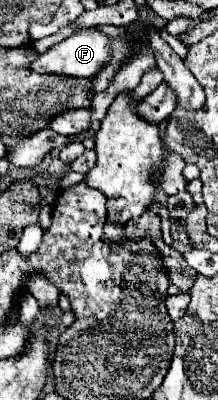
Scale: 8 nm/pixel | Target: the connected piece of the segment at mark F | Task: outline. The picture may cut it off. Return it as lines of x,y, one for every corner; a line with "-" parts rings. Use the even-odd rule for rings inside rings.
100,29
78,31
78,33
70,35
68,39
56,43
54,47
50,47
46,53
42,53
32,63
32,71
36,71
36,73
60,73
60,75
72,75
72,77
96,77
96,73
100,73
100,69
104,69
104,65
108,65
110,55
112,55
110,37
106,33
102,33

